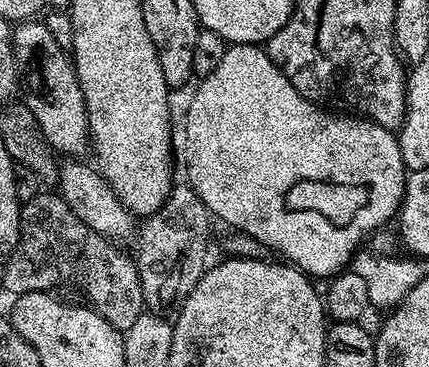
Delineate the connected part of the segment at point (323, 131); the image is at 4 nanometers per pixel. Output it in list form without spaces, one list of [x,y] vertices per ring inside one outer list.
[[[232,44],[227,47],[224,58],[220,62],[220,66],[216,66],[216,70],[210,76],[201,77],[199,87],[195,87],[194,97],[192,98],[191,106],[187,111],[187,116],[184,121],[184,133],[185,141],[184,148],[186,148],[186,168],[190,171],[190,180],[188,180],[189,187],[194,189],[194,193],[204,202],[204,206],[210,211],[211,217],[223,220],[226,224],[231,224],[235,233],[242,233],[244,235],[251,235],[252,238],[256,238],[256,241],[262,243],[264,246],[271,249],[274,254],[281,257],[283,261],[289,262],[293,267],[297,268],[300,272],[305,272],[307,276],[311,278],[317,278],[317,276],[326,276],[325,278],[333,278],[343,271],[349,265],[350,261],[354,259],[356,253],[363,247],[364,242],[369,241],[370,235],[377,230],[377,228],[385,228],[399,215],[399,208],[402,204],[402,196],[405,194],[406,177],[408,175],[408,169],[402,162],[402,155],[400,154],[400,146],[398,145],[398,137],[393,131],[379,124],[373,124],[371,120],[365,118],[359,118],[354,114],[346,114],[350,116],[337,116],[334,112],[325,112],[325,107],[319,106],[315,101],[304,98],[300,94],[300,90],[296,90],[292,86],[292,82],[288,82],[288,78],[280,71],[277,66],[272,62],[272,58],[266,53],[265,47],[255,46],[252,44]]]

